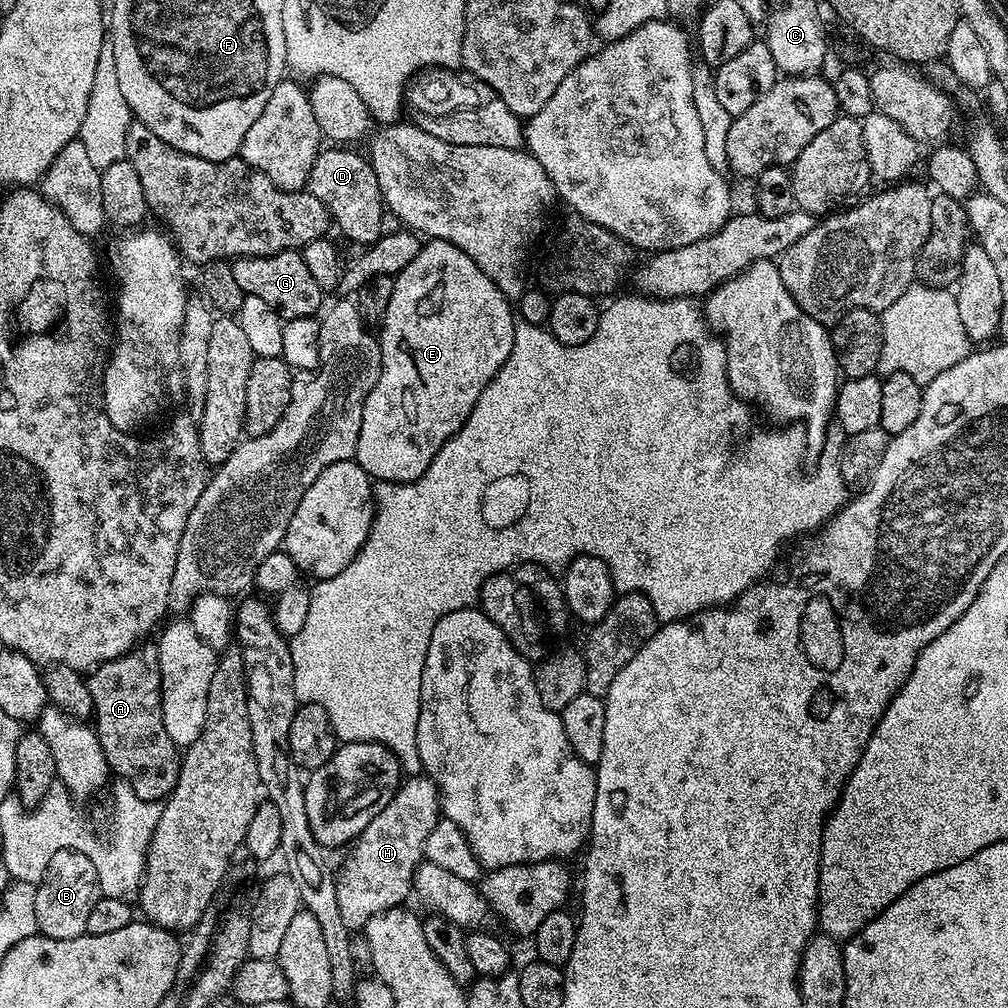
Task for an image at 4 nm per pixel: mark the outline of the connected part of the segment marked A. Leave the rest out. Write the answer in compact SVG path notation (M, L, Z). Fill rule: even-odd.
M148 643L91 669L86 679L93 698L96 737L111 775L129 784L138 798L160 802L178 782L182 752L170 742L162 722L157 645Z

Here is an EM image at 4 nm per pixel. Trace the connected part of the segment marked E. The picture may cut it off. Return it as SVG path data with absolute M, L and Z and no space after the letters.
M429 239L421 243L418 254L414 254L414 262L410 262L410 266L403 268L394 277L392 285L394 294L390 294L390 306L386 306L386 314L379 325L380 332L378 331L382 366L378 374L378 382L374 382L374 390L370 390L370 394L364 400L362 430L358 430L358 446L354 459L362 466L362 470L366 470L366 474L372 477L373 481L385 480L391 484L409 484L422 478L422 474L426 474L434 454L438 454L438 450L442 450L444 443L464 425L466 418L470 418L482 390L486 390L486 386L494 378L494 374L498 374L506 358L510 358L510 350L514 346L514 330L518 320L514 315L513 305L502 294L502 290L498 290L498 286L494 286L494 282L490 282L490 278L482 274L482 270L466 253L445 240Z

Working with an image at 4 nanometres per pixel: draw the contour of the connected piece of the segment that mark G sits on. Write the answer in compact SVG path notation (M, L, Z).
M299 251L275 252L272 256L242 256L231 261L230 265L235 281L241 286L244 295L262 298L266 306L280 315L281 321L316 316L321 311L320 303L326 300L326 294L318 282L314 282Z

